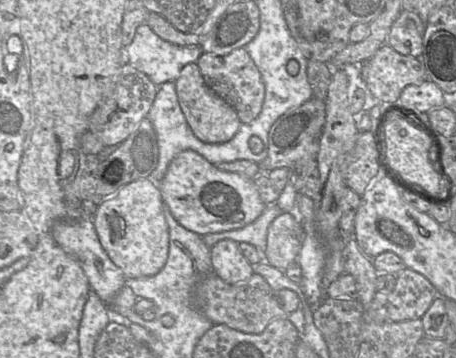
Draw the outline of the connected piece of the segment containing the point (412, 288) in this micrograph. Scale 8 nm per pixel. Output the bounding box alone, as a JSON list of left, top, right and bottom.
[366,268,438,322]

